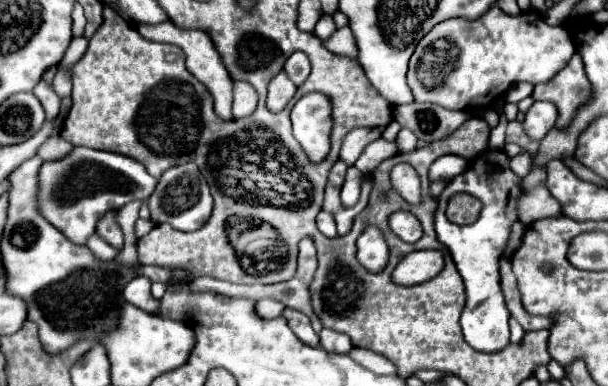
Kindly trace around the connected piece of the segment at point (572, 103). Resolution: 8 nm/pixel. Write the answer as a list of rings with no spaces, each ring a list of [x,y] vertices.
[[[578,54],[570,58],[564,70],[560,70],[552,80],[534,86],[532,98],[534,100],[548,100],[554,102],[560,116],[556,126],[564,128],[570,120],[574,110],[586,102],[590,96],[590,82],[584,74],[584,66]]]

